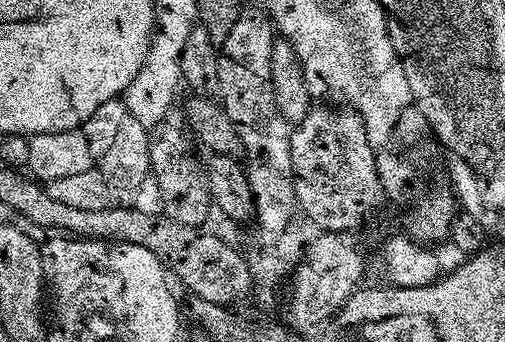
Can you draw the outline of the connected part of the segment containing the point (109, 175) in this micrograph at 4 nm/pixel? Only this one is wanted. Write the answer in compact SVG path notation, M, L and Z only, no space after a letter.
M128 118L121 121L121 129L113 145L105 152L105 157L93 165L93 169L85 169L85 173L76 173L73 177L52 179L46 184L46 191L53 201L61 201L64 205L71 205L73 209L117 209L130 207L140 198L139 190L143 182L148 181L152 174L150 163L150 147L153 144L148 128L141 125L141 121Z

